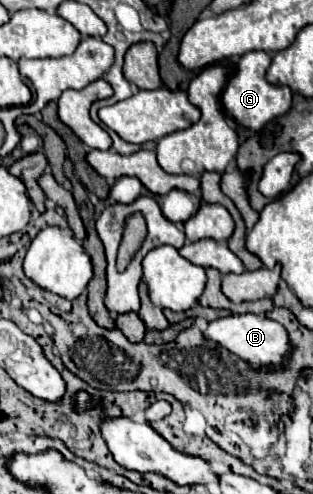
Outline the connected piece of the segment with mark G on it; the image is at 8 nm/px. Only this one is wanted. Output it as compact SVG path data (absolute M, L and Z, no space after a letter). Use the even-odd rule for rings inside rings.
M248 52L244 54L232 76L228 78L228 84L222 92L222 104L226 108L226 112L240 124L240 126L248 126L250 130L258 132L264 128L264 124L268 124L270 120L286 114L290 110L292 104L292 92L286 86L272 86L266 82L266 70L270 66L270 56L266 52Z

